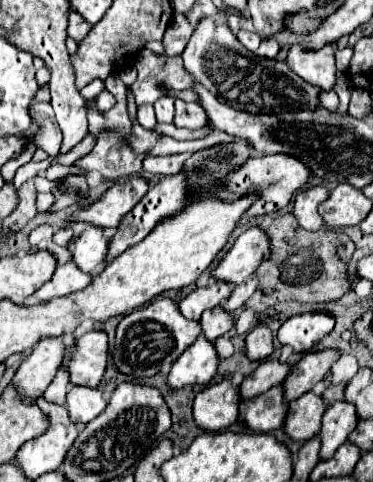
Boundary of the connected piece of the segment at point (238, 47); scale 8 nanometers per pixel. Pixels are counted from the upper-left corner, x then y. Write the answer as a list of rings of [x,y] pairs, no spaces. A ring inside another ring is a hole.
[[[208,16],[202,18],[196,26],[186,50],[182,52],[186,70],[194,74],[194,78],[214,92],[222,104],[230,108],[238,108],[244,112],[298,112],[298,110],[318,110],[320,108],[320,88],[308,84],[300,76],[296,76],[284,62],[276,62],[270,58],[260,58],[246,50],[238,38],[230,32],[226,24],[226,16]]]

